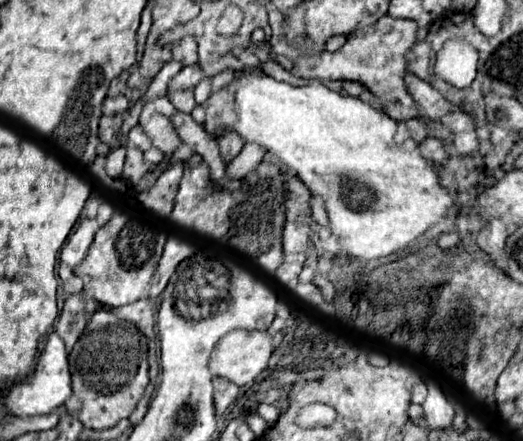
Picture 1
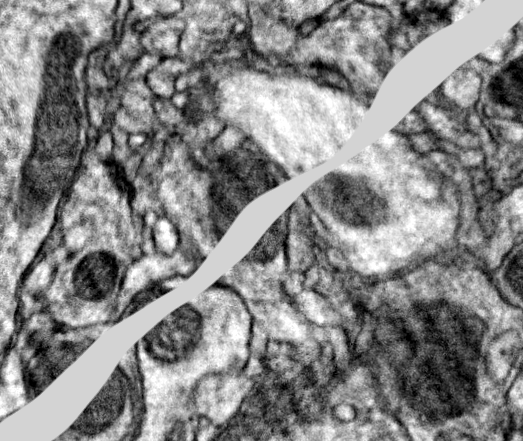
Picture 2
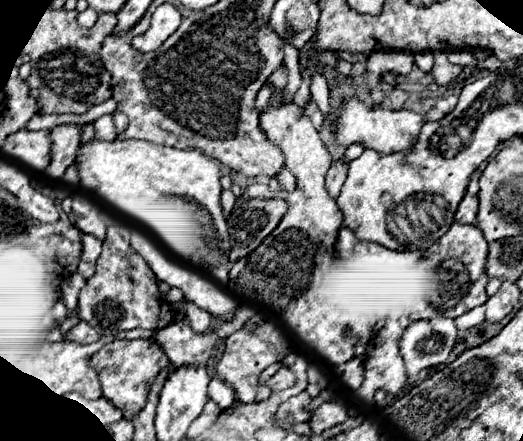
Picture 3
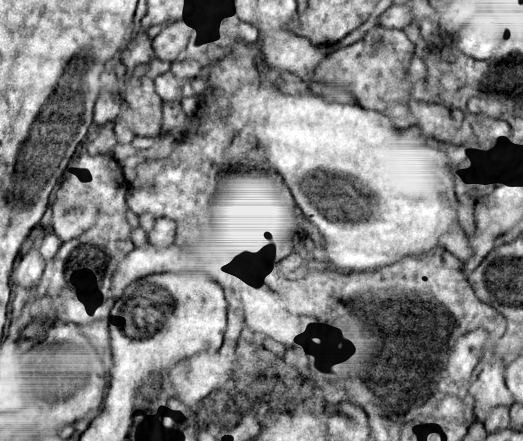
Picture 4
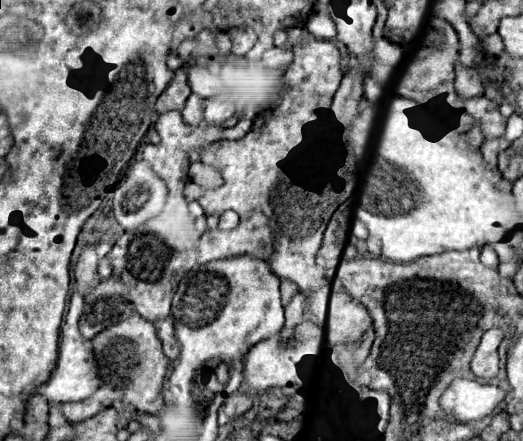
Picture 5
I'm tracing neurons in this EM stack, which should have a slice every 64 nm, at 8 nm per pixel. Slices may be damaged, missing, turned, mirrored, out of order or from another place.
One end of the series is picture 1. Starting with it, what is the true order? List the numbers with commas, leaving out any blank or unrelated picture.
1, 2, 4, 3, 5

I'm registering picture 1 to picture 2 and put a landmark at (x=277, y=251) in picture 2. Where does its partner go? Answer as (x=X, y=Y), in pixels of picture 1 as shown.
(x=273, y=245)

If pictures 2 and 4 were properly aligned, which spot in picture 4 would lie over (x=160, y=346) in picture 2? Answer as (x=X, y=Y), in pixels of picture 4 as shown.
(x=133, y=326)

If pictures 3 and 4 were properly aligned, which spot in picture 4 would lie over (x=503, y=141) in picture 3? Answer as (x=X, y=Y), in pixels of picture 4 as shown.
(x=103, y=413)

